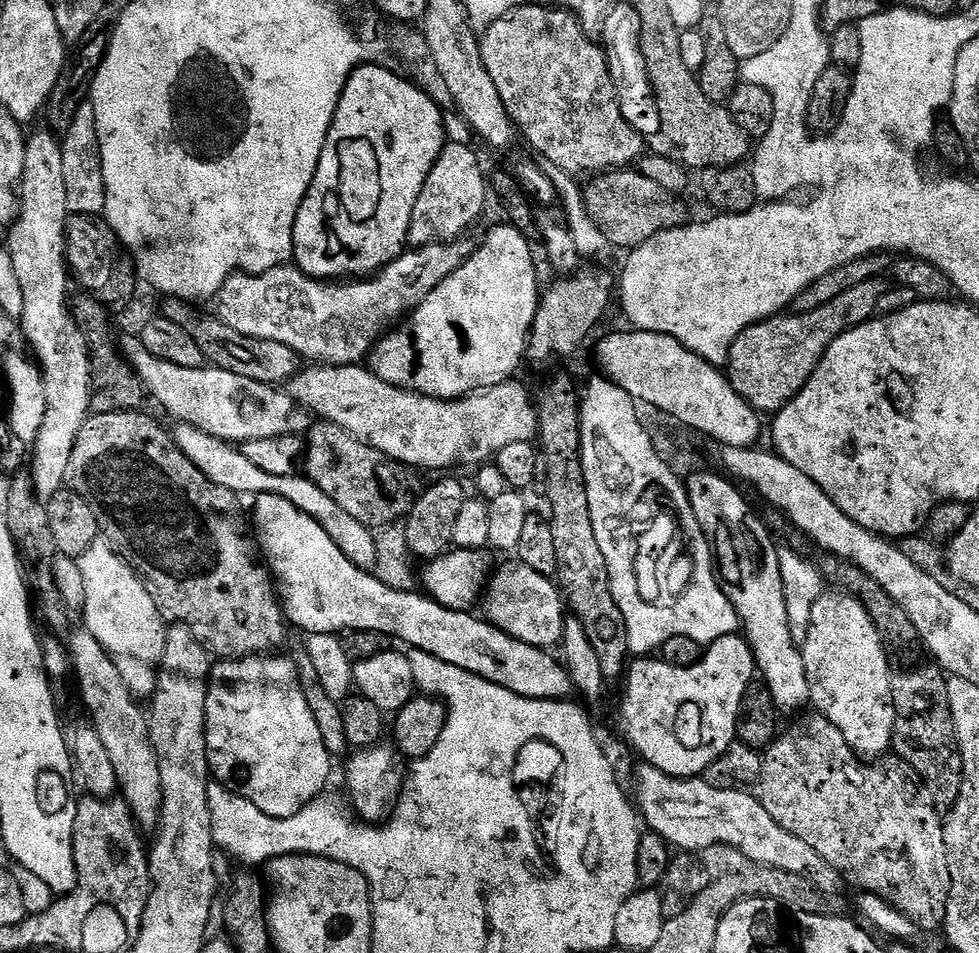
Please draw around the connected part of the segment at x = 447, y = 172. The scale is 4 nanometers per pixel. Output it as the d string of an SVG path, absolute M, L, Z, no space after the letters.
M445 143L438 162L430 170L418 198L414 202L414 212L410 214L408 244L413 248L421 248L427 244L450 244L459 240L464 232L484 212L484 196L486 200L486 172L480 169L480 160L464 144Z

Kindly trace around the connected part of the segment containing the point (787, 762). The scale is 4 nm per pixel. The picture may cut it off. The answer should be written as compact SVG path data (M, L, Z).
M819 714L811 715L802 717L797 724L790 725L785 732L783 729L776 739L767 748L763 749L760 761L758 798L762 802L762 806L766 806L766 814L770 814L770 818L774 818L774 822L778 822L778 826L782 826L786 830L790 830L790 834L802 838L802 842L806 842L806 846L818 850L818 854L822 854L822 858L826 858L826 862L830 862L830 866L839 874L841 881L845 885L853 884L857 888L855 890L857 893L869 892L878 898L882 898L887 904L898 909L906 918L910 918L910 922L914 922L917 929L939 929L946 918L946 902L948 901L948 891L952 883L950 882L950 866L946 854L946 842L944 841L942 812L941 809L937 808L927 784L916 773L914 766L910 766L895 754L885 755L875 762L865 762L848 745L846 738L842 738L838 726L834 726L824 716Z

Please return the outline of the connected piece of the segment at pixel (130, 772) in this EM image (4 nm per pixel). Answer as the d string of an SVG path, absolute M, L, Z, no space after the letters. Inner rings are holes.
M80 626L69 640L66 647L70 657L70 668L80 679L80 696L86 707L92 711L91 727L95 728L110 762L114 765L116 787L119 795L128 803L128 810L133 820L141 829L155 829L160 823L160 807L164 801L161 774L158 770L158 758L152 745L152 731L148 729L149 717L139 708L137 697L122 682L118 674L116 661L101 646L98 638L90 634L87 628Z

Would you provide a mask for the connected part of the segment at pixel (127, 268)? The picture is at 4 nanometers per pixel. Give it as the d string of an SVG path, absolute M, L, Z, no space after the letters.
M69 215L64 228L64 251L71 275L85 284L85 289L96 290L101 284L98 298L113 313L120 312L132 300L138 277L135 267L130 266L128 249L121 244L116 233L103 219L94 216Z

